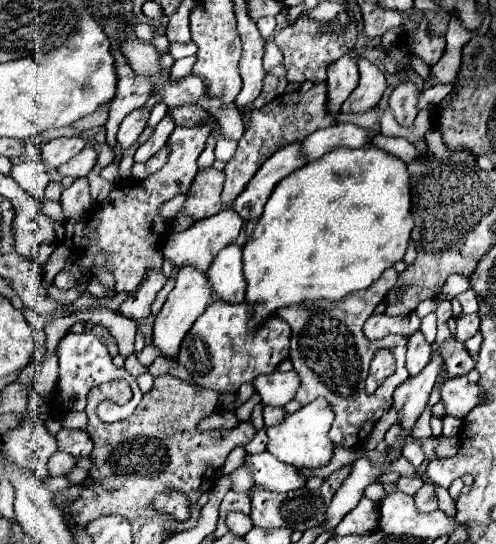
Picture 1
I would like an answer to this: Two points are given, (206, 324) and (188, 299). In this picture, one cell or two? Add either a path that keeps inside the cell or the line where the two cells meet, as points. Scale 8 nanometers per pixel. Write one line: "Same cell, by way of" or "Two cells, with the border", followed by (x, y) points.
Two cells, with the border (177, 359), (180, 344), (190, 331), (192, 324), (216, 298)

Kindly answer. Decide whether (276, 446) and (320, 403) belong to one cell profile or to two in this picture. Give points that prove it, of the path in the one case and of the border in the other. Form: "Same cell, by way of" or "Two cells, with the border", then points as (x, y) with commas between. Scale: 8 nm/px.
Same cell, by way of (296, 430)

